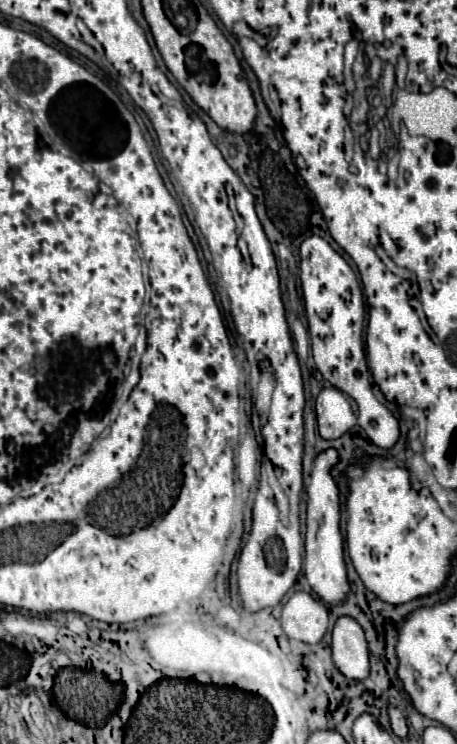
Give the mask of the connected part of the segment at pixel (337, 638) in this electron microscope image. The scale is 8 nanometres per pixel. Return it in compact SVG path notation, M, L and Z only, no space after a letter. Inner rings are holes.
M340 616L332 630L332 660L336 668L352 680L364 680L370 672L368 642L364 630L350 616Z

